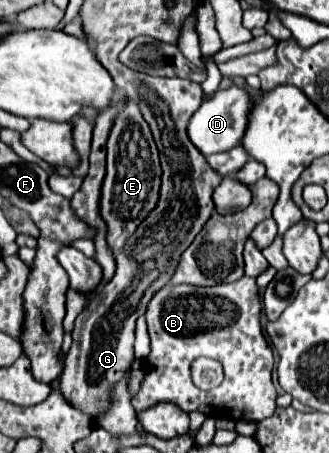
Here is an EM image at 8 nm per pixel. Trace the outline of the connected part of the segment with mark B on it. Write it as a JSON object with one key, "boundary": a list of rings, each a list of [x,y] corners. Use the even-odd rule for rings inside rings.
{"boundary":[[[244,276],[238,282],[232,284],[218,284],[210,288],[202,286],[164,286],[154,294],[154,298],[148,304],[146,310],[146,322],[148,332],[152,340],[152,352],[146,360],[146,378],[142,382],[140,392],[134,396],[132,406],[138,408],[138,412],[148,410],[150,406],[156,406],[158,402],[172,402],[184,412],[200,410],[206,416],[216,418],[232,418],[232,420],[248,420],[248,422],[260,422],[262,418],[268,418],[276,410],[276,388],[272,384],[272,368],[274,368],[274,352],[272,346],[260,326],[260,298],[258,298],[258,286],[256,280]],[[198,356],[208,356],[224,366],[224,382],[218,386],[218,390],[204,392],[194,386],[192,382],[192,370],[190,364]]]}

